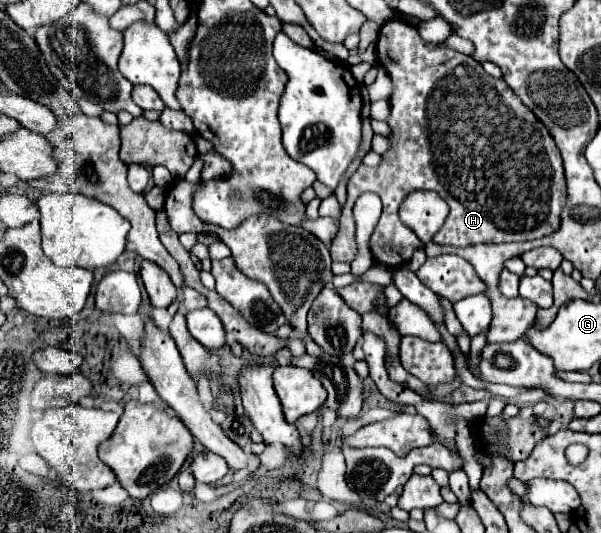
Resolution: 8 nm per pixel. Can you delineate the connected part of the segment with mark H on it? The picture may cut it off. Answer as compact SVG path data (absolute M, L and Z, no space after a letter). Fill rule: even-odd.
M391 19L385 23L385 27L381 27L379 31L379 39L377 39L377 55L379 55L379 63L383 65L383 69L391 75L393 79L393 95L391 95L391 115L389 115L389 127L391 127L391 151L387 155L383 155L383 163L379 167L365 167L361 165L349 179L347 183L347 205L343 207L343 217L341 217L341 229L339 229L339 235L335 237L335 241L331 243L329 251L331 251L331 258L333 261L351 263L357 255L357 241L355 241L355 221L353 221L353 205L355 205L355 199L365 193L365 191L373 191L377 193L381 199L383 199L383 213L381 213L381 219L371 235L371 241L369 241L369 249L371 249L371 255L375 259L375 263L383 265L383 267L403 267L407 265L407 261L411 259L413 251L415 249L421 249L421 241L419 237L399 219L399 205L403 203L403 199L417 191L417 189L427 189L427 191L435 191L439 193L447 205L449 205L449 215L443 223L443 227L435 233L433 241L439 243L439 245L455 245L455 247L469 247L469 245L477 245L477 243L503 243L503 241L533 241L533 239L539 239L543 235L549 235L553 233L557 227L559 227L559 213L561 213L561 207L565 203L565 177L563 177L563 163L561 163L561 155L559 155L559 149L553 141L553 137L549 135L549 131L545 129L545 125L541 125L541 121L537 121L537 117L519 101L519 97L505 85L503 79L493 79L491 75L487 75L481 67L481 63L477 63L473 57L469 55L463 55L459 51L453 51L449 47L441 47L441 45L431 45L431 43L425 43L417 29L405 21L399 21L399 19Z

